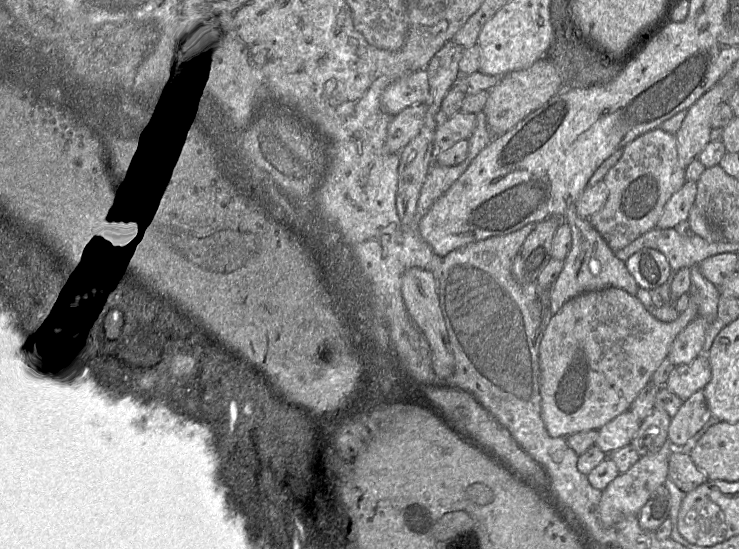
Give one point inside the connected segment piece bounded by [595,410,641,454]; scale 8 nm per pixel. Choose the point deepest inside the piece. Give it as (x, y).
(619, 432)

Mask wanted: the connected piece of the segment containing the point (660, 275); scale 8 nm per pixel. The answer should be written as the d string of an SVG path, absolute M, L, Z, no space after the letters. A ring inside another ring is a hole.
M641 249L625 261L628 272L640 288L651 290L670 281L673 270L663 253Z

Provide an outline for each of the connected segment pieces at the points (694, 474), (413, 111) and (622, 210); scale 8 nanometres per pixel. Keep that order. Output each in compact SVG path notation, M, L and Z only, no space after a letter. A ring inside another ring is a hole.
M675 448L669 458L668 480L688 493L709 479L696 466L688 452Z
M418 103L392 117L386 137L386 148L390 153L399 153L417 136L425 122L426 112L426 103Z
M658 127L638 136L623 148L622 156L602 180L608 189L607 200L588 220L615 252L654 229L666 202L685 184L675 134Z

